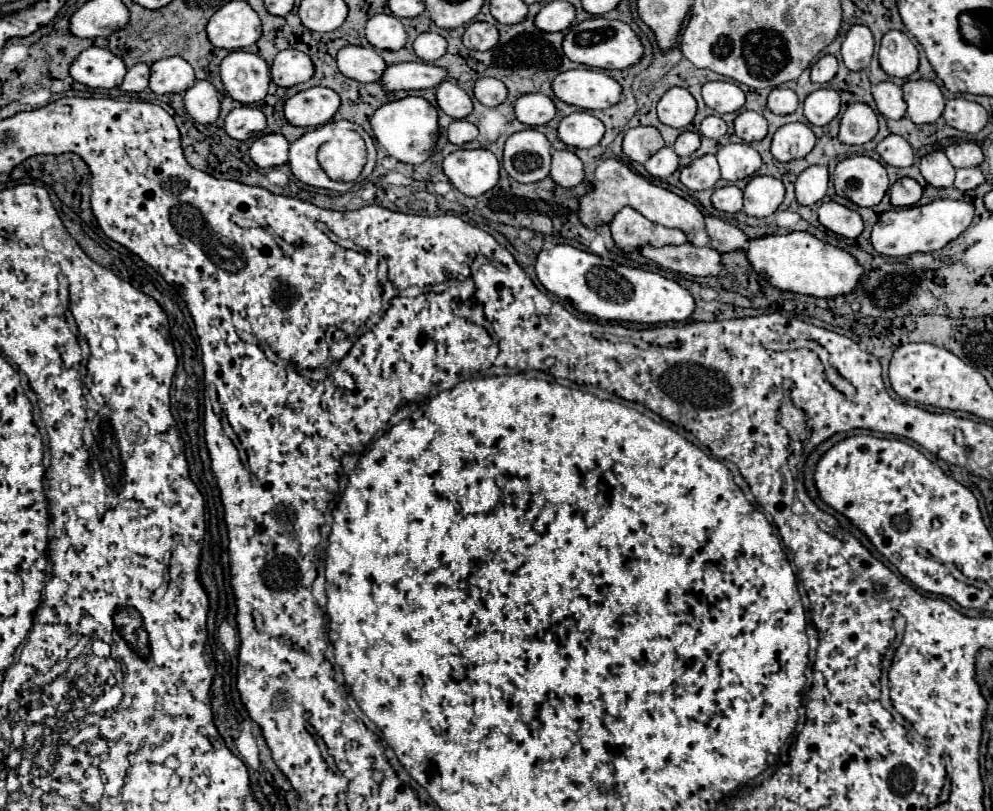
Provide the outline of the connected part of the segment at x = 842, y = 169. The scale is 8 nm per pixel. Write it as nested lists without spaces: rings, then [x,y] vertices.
[[[850,156],[834,170],[836,194],[858,206],[876,206],[888,190],[886,168],[868,156]]]

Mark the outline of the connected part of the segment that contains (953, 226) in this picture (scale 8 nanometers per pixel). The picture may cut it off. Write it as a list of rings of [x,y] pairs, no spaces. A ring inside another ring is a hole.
[[[934,200],[926,206],[898,208],[884,212],[872,228],[872,246],[882,256],[910,256],[914,252],[934,252],[958,238],[974,218],[974,204],[962,200]]]

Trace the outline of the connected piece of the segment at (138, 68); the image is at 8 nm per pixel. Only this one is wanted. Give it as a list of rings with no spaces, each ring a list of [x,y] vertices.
[[[134,64],[132,68],[128,68],[128,74],[120,88],[126,92],[142,92],[148,88],[148,80],[150,80],[150,64]]]

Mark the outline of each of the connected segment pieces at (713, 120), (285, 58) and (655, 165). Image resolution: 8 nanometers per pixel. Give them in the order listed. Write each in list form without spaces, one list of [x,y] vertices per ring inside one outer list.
[[[708,116],[700,124],[700,134],[712,140],[718,140],[720,136],[726,134],[726,122],[720,116]]]
[[[282,50],[274,58],[274,64],[270,68],[272,80],[282,88],[290,88],[300,82],[308,82],[312,74],[314,74],[314,64],[300,50]]]
[[[664,146],[644,162],[644,168],[654,178],[668,178],[678,168],[678,156],[670,146]]]

